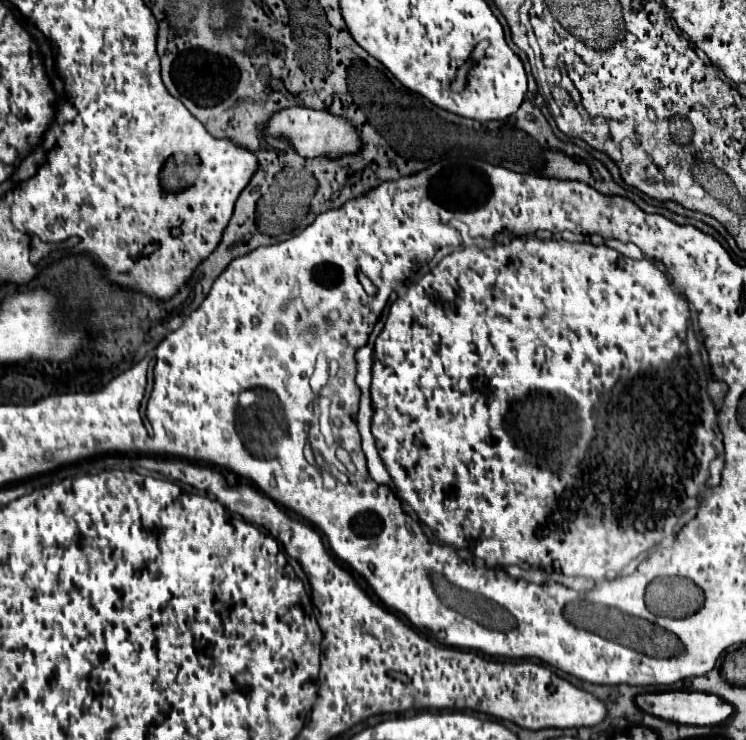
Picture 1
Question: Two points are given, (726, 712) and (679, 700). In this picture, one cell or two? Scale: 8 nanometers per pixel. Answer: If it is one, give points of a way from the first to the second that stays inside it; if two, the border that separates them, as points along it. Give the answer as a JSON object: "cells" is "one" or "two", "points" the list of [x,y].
{"cells":"one","points":[[702,707]]}

